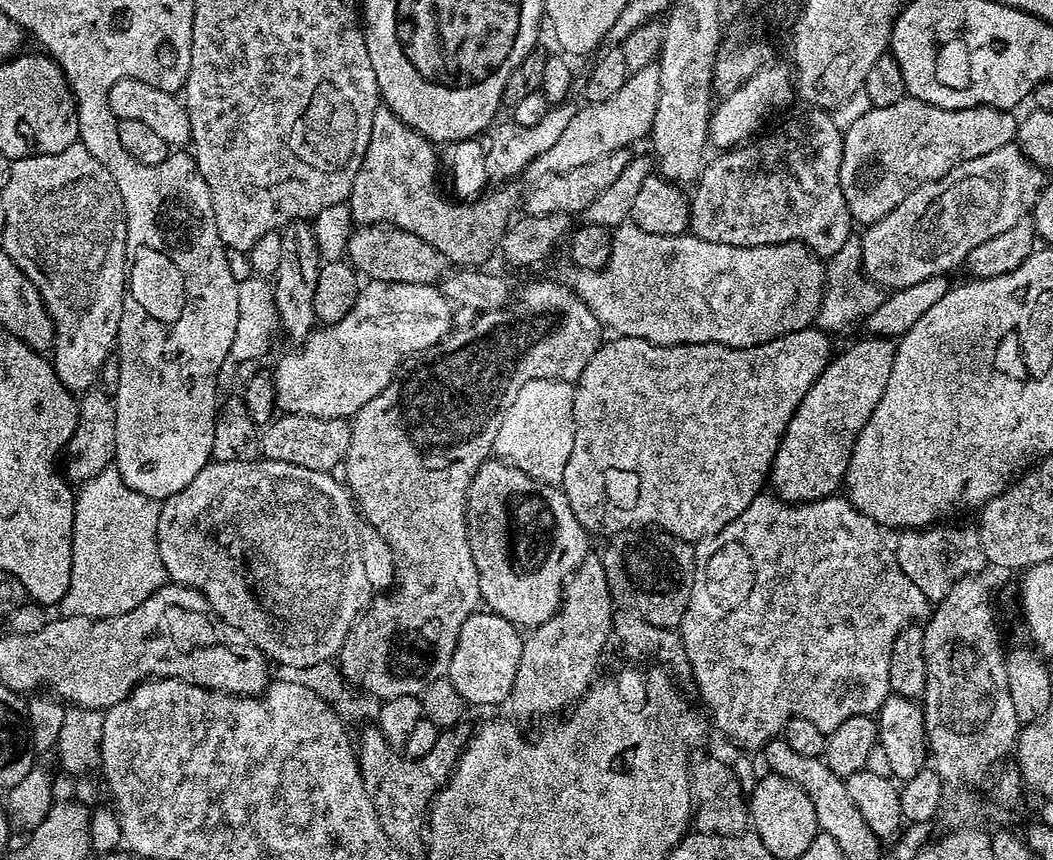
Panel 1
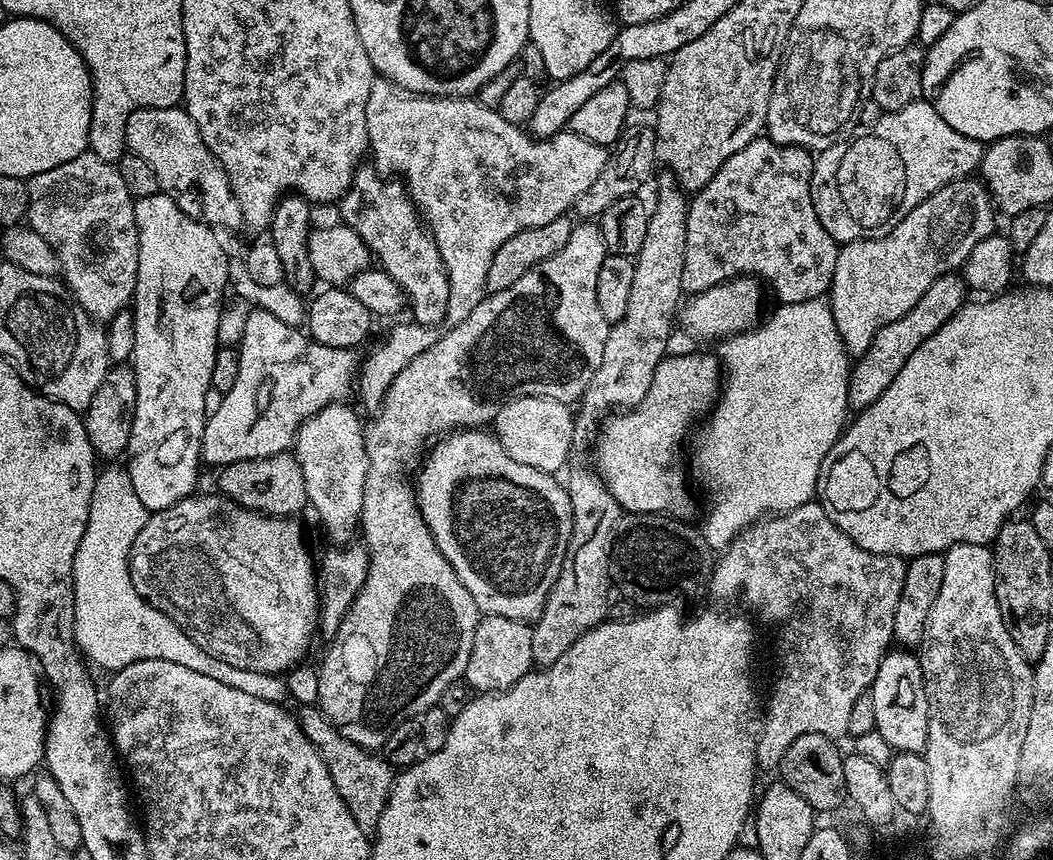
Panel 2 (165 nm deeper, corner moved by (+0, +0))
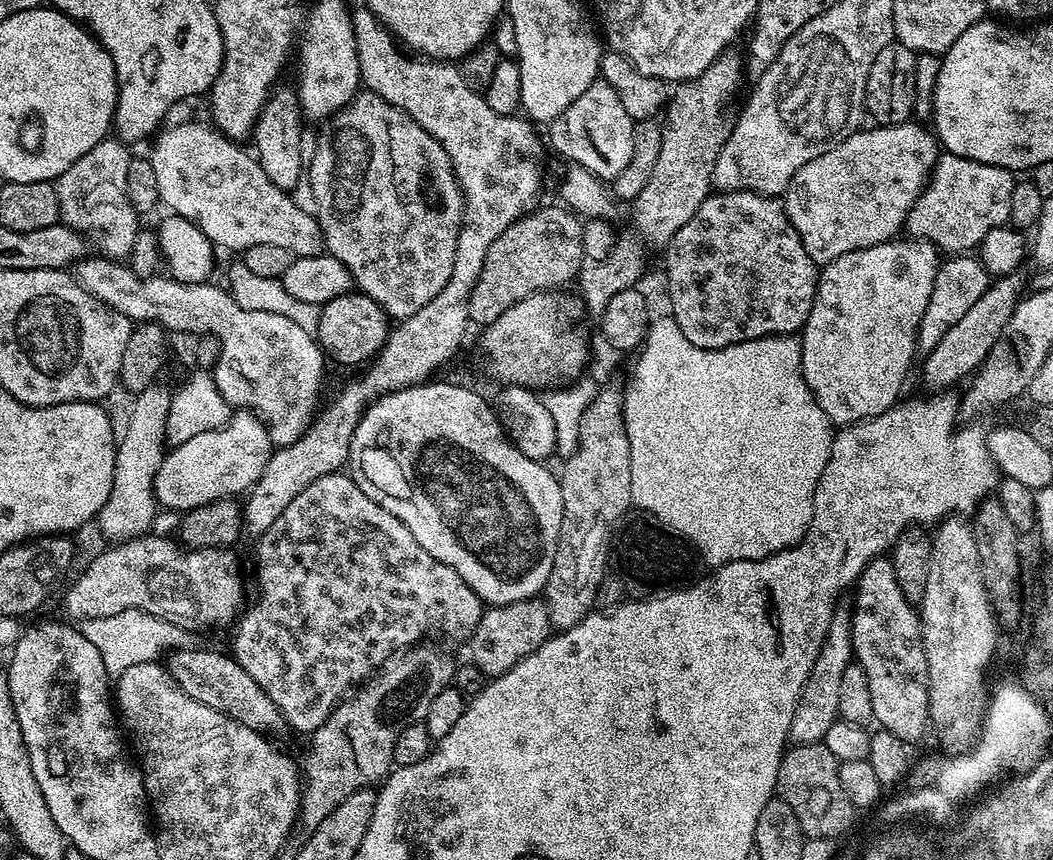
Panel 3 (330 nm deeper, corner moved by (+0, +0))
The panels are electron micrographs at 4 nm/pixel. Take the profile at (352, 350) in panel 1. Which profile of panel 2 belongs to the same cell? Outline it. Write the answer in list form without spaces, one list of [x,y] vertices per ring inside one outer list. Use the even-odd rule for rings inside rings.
[[[258,307],[251,309],[252,313],[244,320],[244,329],[240,332],[240,344],[238,351],[240,361],[238,362],[237,377],[234,381],[234,386],[225,393],[221,398],[221,405],[213,414],[209,415],[204,422],[204,433],[202,434],[202,450],[200,455],[203,463],[216,464],[215,466],[223,466],[225,464],[233,464],[234,462],[246,462],[247,460],[261,460],[262,458],[270,458],[279,452],[287,452],[293,447],[296,439],[296,432],[303,426],[310,417],[318,410],[322,410],[327,404],[339,404],[349,399],[348,395],[353,395],[354,381],[358,376],[358,356],[351,348],[331,348],[330,346],[322,346],[309,338],[299,327],[292,327],[276,318],[274,314],[268,313],[266,310]]]

